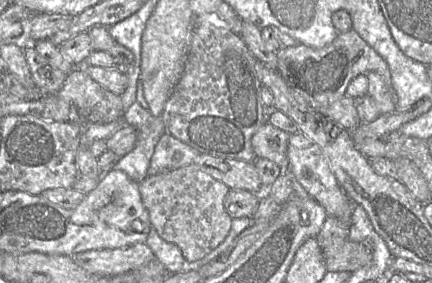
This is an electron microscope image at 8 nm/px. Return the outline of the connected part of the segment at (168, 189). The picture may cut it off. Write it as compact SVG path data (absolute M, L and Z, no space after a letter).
M196 164L147 175L139 183L141 199L148 211L151 226L162 239L177 245L190 262L204 258L228 235L232 218L224 208L224 199L229 190L227 185Z

